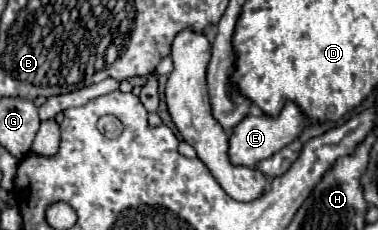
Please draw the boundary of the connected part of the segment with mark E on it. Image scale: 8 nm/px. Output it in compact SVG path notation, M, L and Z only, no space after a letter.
M286 102L286 106L282 108L282 112L278 116L254 116L248 114L232 132L230 136L230 160L234 164L242 164L242 166L256 166L260 160L266 160L270 156L274 156L278 150L282 150L284 146L288 146L290 142L294 142L306 124L306 116L304 112L294 104L294 102Z

